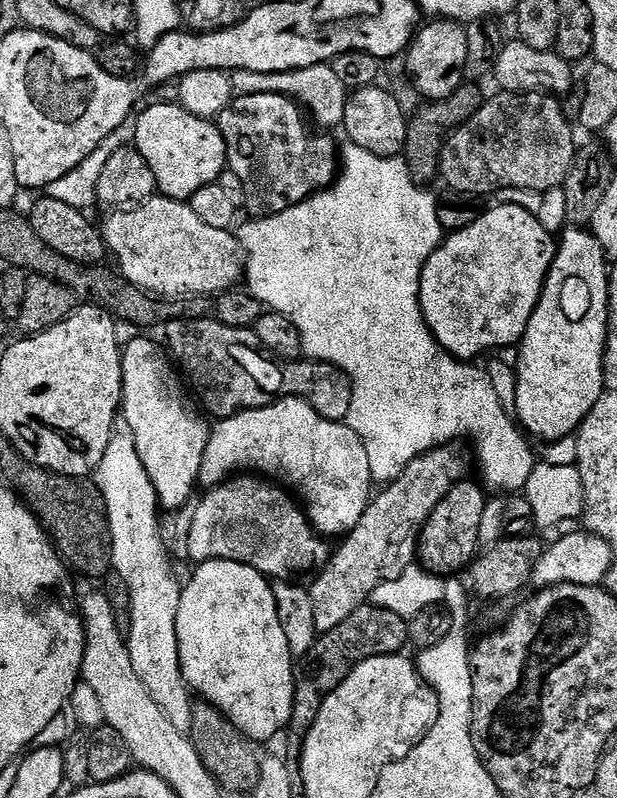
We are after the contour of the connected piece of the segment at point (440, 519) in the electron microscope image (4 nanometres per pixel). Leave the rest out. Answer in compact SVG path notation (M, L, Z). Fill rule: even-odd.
M465 478L448 491L446 498L442 498L442 502L438 502L434 514L430 514L430 518L424 523L423 530L420 531L420 539L418 541L419 563L427 572L433 572L435 576L441 578L449 578L448 576L454 575L455 572L457 574L463 573L468 565L476 559L478 549L482 544L479 538L479 527L482 521L486 494L484 494L485 489L479 483L477 483L478 485L471 484L470 480Z

